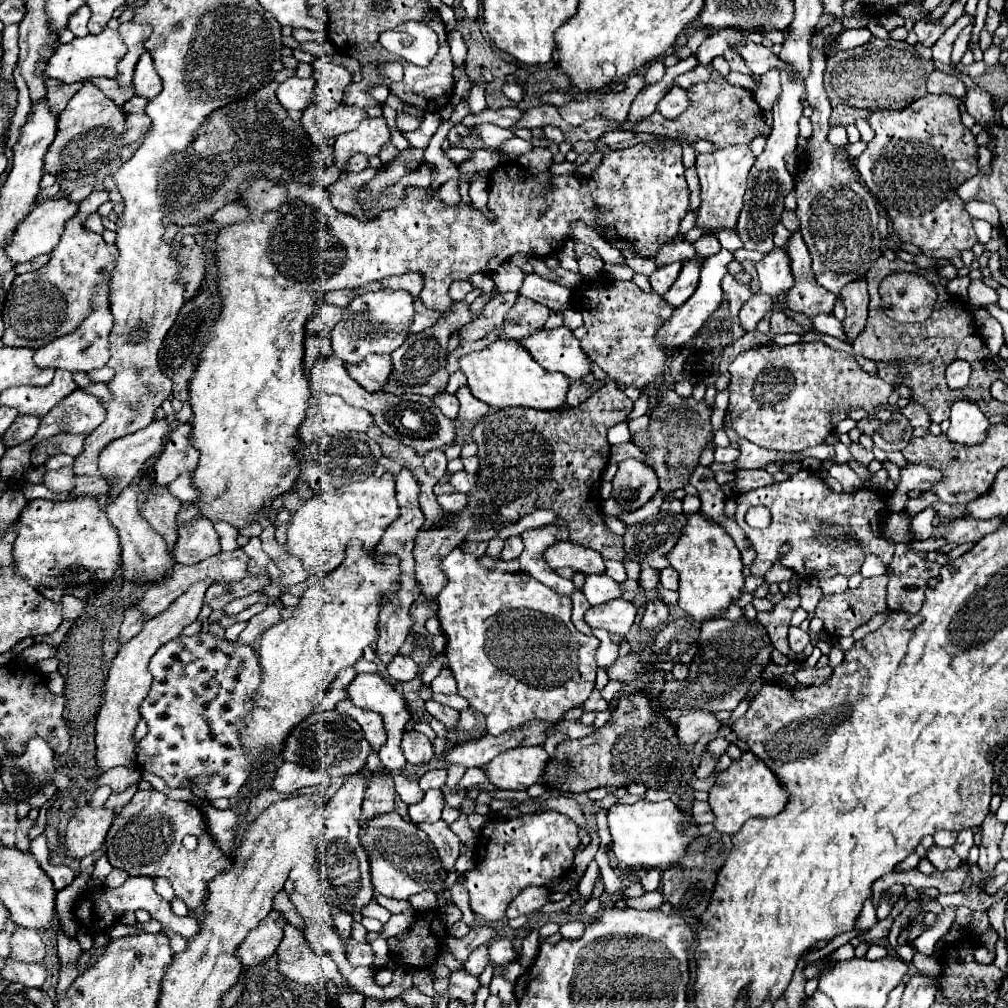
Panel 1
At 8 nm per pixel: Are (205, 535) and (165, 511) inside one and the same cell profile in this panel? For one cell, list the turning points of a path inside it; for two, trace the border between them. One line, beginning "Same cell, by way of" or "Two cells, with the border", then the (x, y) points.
Two cells, with the border (172, 556), (174, 553), (176, 543), (179, 539), (178, 530), (176, 529), (176, 515), (178, 514), (180, 503)

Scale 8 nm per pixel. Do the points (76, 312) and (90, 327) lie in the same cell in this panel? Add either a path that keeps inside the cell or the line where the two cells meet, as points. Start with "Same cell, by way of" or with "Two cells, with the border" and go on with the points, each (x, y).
Two cells, with the border (34, 351), (46, 346), (57, 338), (62, 338), (74, 332), (81, 325), (81, 322), (91, 315), (92, 301), (96, 296), (98, 287), (110, 285)

